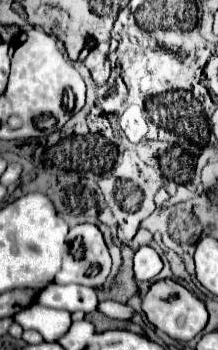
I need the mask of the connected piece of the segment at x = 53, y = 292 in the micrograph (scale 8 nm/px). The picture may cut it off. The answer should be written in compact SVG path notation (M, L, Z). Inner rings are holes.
M49 285L43 293L39 293L37 303L67 309L67 311L85 311L91 313L97 309L97 295L95 289L83 285Z

